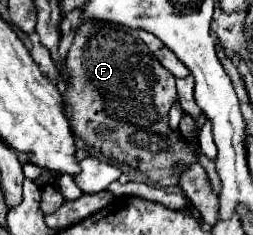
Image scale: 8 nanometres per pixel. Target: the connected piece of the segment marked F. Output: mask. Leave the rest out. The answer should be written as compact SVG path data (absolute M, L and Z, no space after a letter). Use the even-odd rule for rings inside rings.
M82 21L74 31L74 41L66 55L70 83L66 85L66 103L72 113L70 127L88 147L100 151L114 165L138 167L154 185L172 187L180 183L180 165L198 161L198 147L168 125L168 109L176 101L176 79L148 51L136 29L106 21Z

